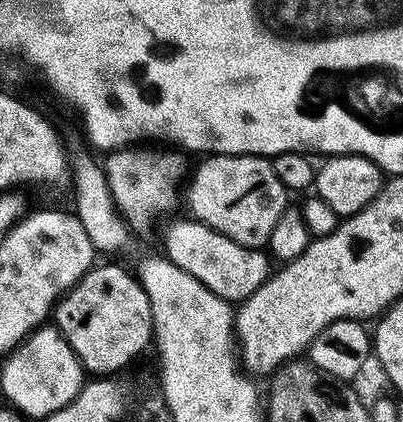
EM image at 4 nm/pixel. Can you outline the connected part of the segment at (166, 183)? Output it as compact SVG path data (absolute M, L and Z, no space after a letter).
M128 147L108 152L107 161L102 162L103 173L107 176L109 191L112 200L115 201L115 207L131 227L147 225L154 217L169 212L175 205L175 196L178 193L180 196L180 185L184 180L184 154L182 152L172 151L167 147L143 148Z

